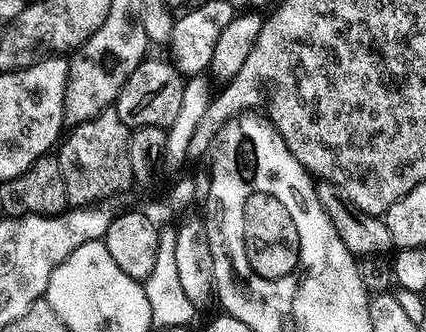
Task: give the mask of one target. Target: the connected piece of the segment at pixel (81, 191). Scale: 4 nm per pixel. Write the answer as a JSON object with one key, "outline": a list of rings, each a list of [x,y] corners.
{"outline":[[[115,108],[101,111],[93,119],[74,126],[68,133],[71,134],[62,138],[58,146],[60,149],[57,149],[61,175],[65,175],[68,206],[95,207],[132,188],[135,176],[127,142],[131,138],[131,129],[121,123]]]}

